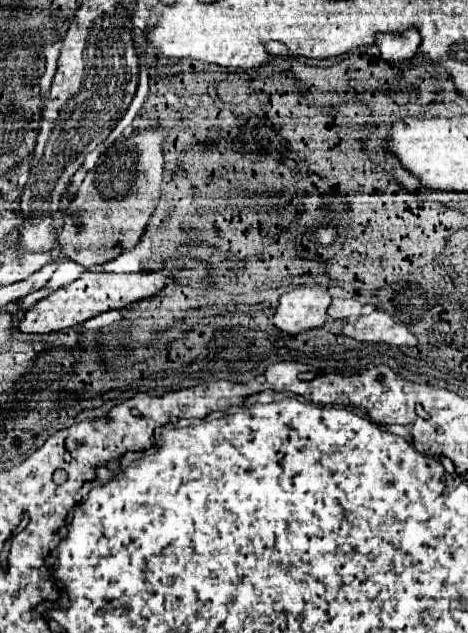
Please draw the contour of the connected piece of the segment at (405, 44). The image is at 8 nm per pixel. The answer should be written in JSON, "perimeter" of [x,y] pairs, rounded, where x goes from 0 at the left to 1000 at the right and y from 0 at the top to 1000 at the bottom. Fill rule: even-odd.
{"perimeter":[[[887,43],[857,49],[853,55],[810,55],[806,74],[823,96],[870,96],[878,93],[900,71],[900,55]]]}

